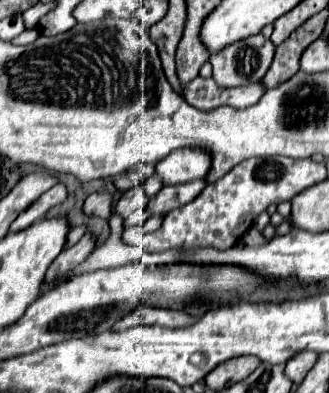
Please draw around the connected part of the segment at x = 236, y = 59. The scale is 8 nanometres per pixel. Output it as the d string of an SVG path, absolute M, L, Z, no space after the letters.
M262 34L248 36L210 56L210 64L214 70L212 78L216 80L218 86L246 86L264 78L264 74L272 64L272 58L274 58L274 44L268 38L264 38Z

